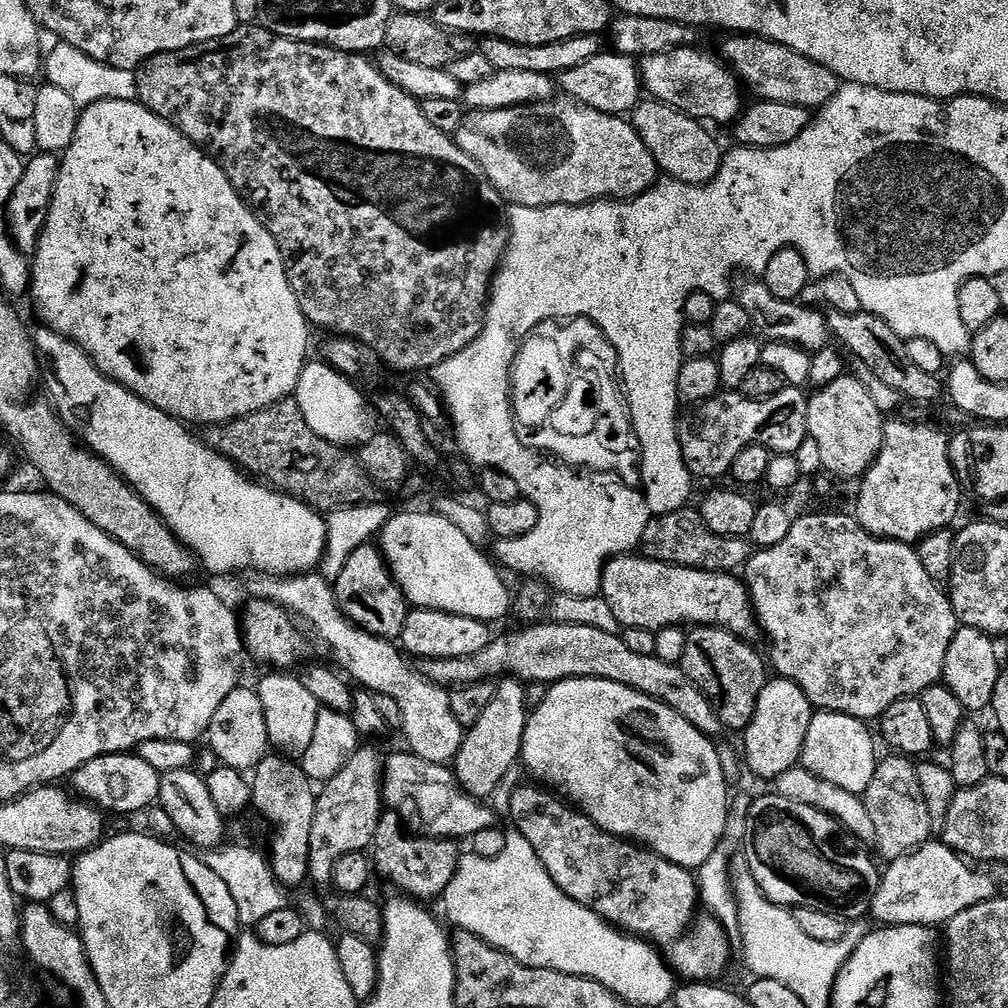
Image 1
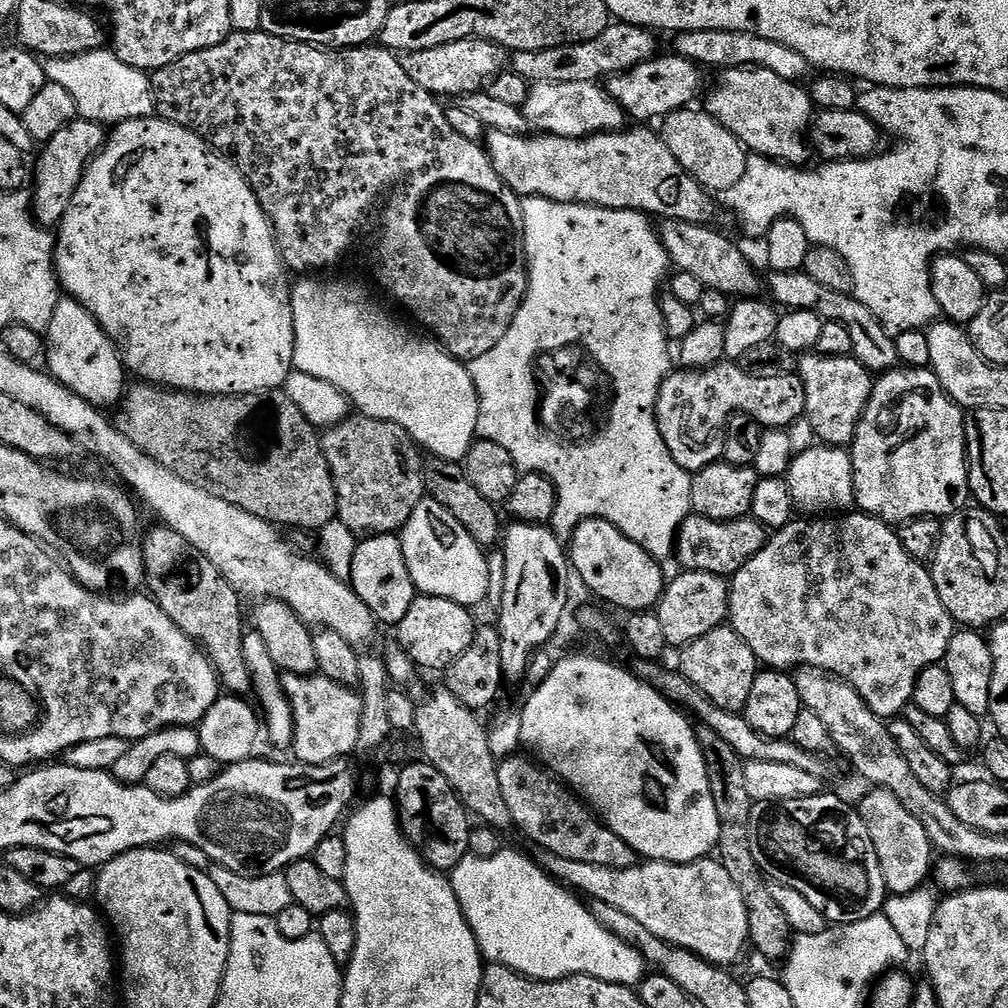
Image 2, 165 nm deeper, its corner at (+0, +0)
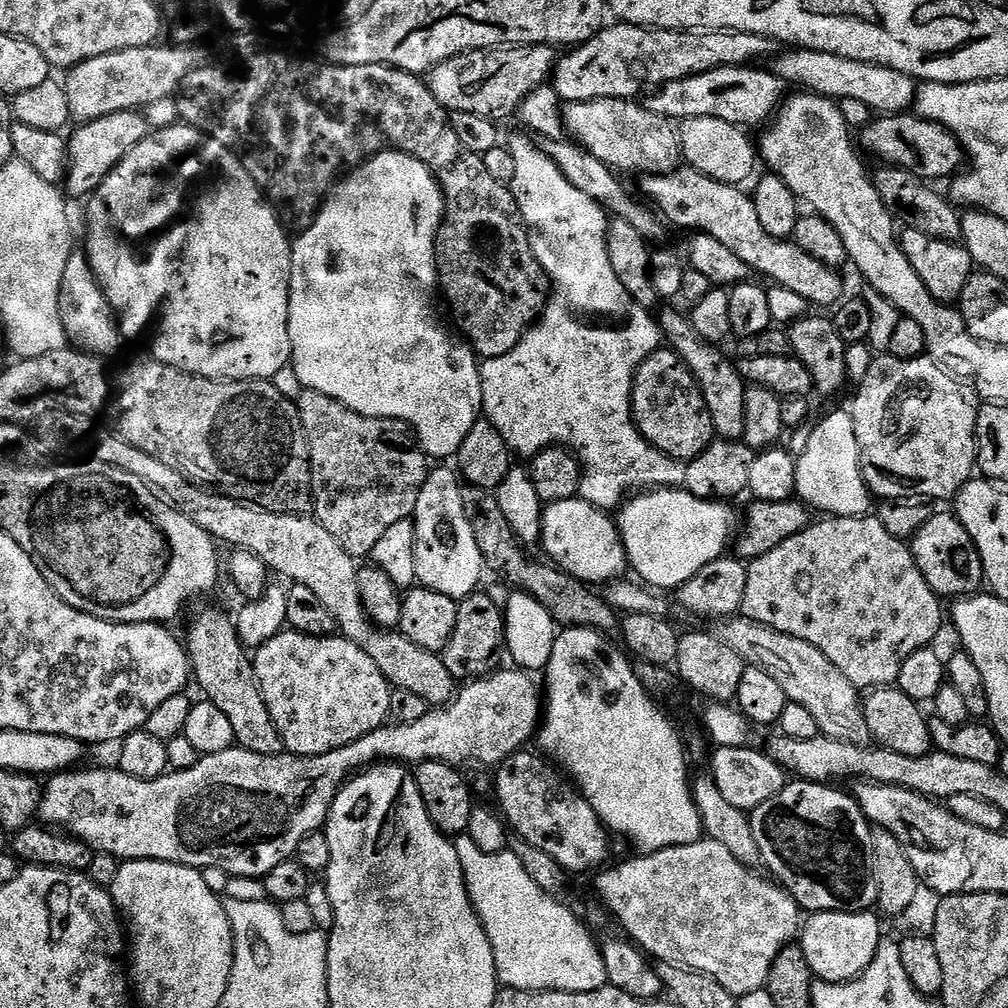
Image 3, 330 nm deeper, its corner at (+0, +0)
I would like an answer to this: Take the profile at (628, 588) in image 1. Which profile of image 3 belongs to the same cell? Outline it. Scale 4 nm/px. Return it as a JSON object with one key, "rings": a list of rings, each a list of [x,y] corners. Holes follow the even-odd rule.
{"rings":[[[588,500],[554,502],[544,509],[542,549],[549,561],[566,574],[589,586],[607,586],[629,571],[628,554],[620,536],[617,521],[603,508],[595,508]]]}

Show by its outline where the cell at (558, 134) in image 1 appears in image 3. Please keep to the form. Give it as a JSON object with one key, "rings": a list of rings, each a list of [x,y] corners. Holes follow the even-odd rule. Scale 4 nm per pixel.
{"rings":[[[687,166],[675,172],[667,172],[664,176],[645,175],[641,180],[644,180],[640,184],[641,190],[645,192],[643,195],[655,205],[659,215],[669,225],[677,224],[680,228],[692,228],[688,230],[693,233],[705,232],[718,238],[718,242],[734,250],[734,254],[738,254],[738,258],[742,258],[742,262],[746,262],[753,273],[761,272],[769,276],[786,291],[812,304],[821,304],[831,309],[841,303],[845,295],[844,284],[840,281],[841,273],[837,269],[827,268],[818,262],[818,258],[810,258],[810,254],[792,243],[791,239],[770,238],[762,222],[758,222],[758,210],[754,210],[751,195],[747,191],[744,193],[743,187],[719,184],[714,178]]]}

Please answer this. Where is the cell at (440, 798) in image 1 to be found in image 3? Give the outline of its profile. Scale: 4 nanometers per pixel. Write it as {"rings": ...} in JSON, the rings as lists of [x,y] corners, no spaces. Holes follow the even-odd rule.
{"rings":[[[701,838],[695,840],[693,844],[663,848],[657,852],[647,854],[636,854],[636,857],[626,864],[614,864],[605,867],[597,875],[601,876],[596,880],[596,892],[601,896],[599,899],[602,901],[603,907],[611,915],[613,912],[616,915],[617,922],[628,931],[625,932],[627,939],[657,961],[674,964],[682,968],[693,968],[696,972],[701,972],[718,982],[722,982],[722,986],[726,986],[726,990],[730,990],[730,994],[737,998],[751,992],[761,991],[767,985],[770,966],[774,966],[774,958],[778,958],[781,950],[789,947],[797,939],[798,933],[801,931],[802,909],[797,904],[796,899],[788,893],[788,889],[779,883],[773,882],[767,875],[764,875],[765,877],[759,876],[761,874],[759,871],[747,868],[742,862],[738,862],[738,858],[734,858],[734,854],[730,854],[730,850],[726,850],[726,846],[722,846],[713,840]]]}

